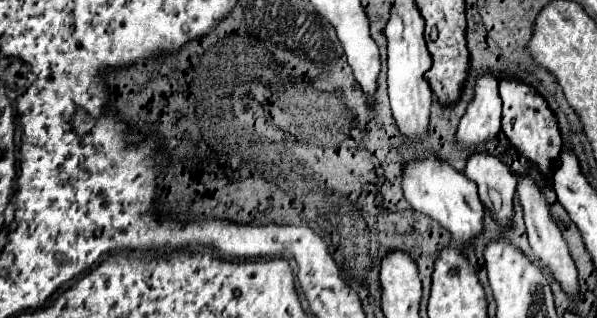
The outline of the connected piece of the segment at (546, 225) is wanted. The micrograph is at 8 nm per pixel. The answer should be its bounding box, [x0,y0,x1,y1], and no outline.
[517,176,579,300]

